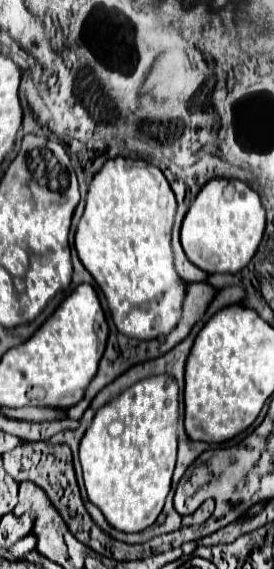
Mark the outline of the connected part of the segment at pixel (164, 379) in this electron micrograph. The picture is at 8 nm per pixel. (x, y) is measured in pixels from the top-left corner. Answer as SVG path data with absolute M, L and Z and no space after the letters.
M155 375L137 381L117 399L103 405L79 445L79 461L87 497L95 503L105 519L123 533L137 533L153 525L163 509L171 487L171 475L177 457L177 383L171 375Z

